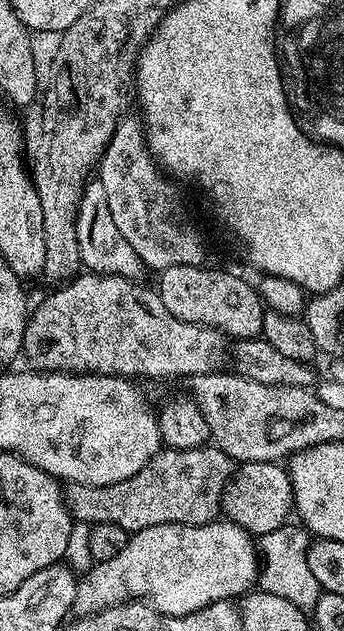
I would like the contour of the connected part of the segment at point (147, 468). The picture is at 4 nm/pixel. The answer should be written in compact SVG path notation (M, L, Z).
M208 445L197 449L160 449L133 477L117 481L117 485L81 485L72 483L66 488L65 502L72 516L81 523L119 525L128 533L149 529L149 525L205 525L220 518L222 495L233 474L233 461L220 447Z

